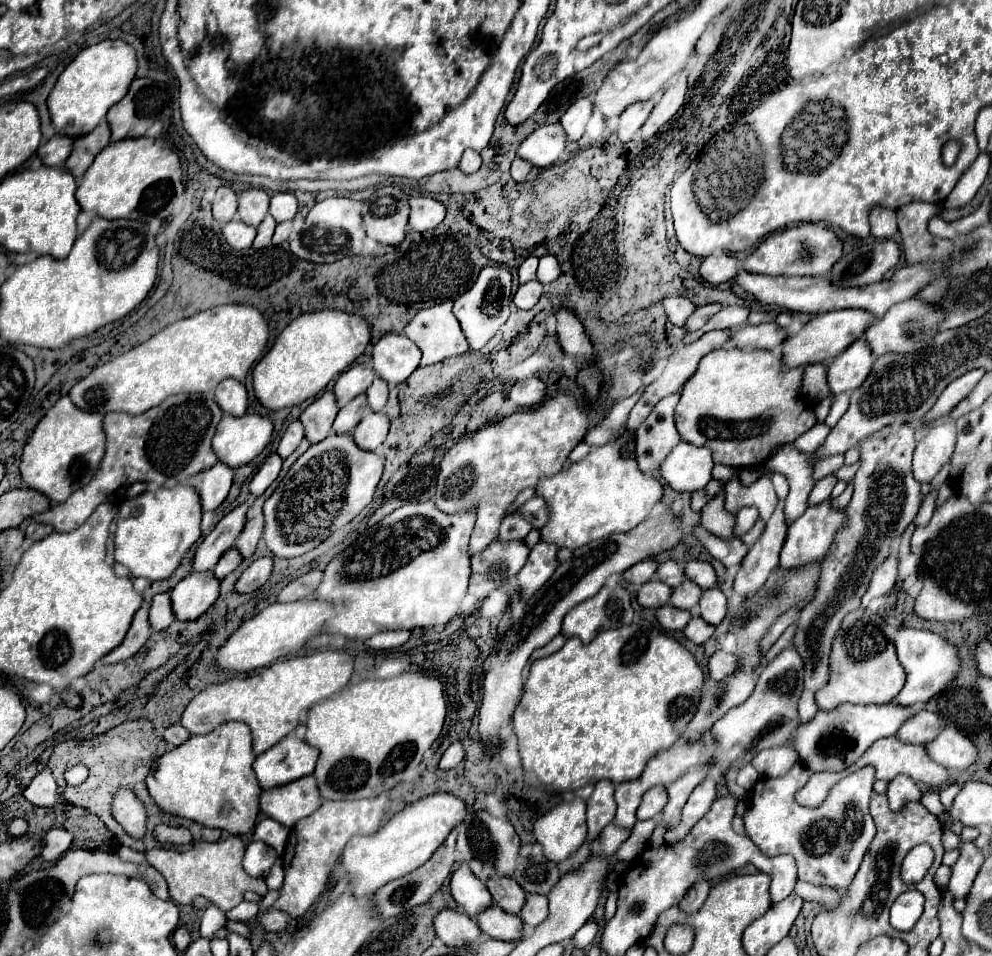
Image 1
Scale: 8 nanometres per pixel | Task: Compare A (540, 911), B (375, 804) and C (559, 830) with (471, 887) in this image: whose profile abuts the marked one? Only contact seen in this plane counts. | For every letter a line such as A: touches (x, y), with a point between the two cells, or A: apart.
A: apart
B: apart
C: apart

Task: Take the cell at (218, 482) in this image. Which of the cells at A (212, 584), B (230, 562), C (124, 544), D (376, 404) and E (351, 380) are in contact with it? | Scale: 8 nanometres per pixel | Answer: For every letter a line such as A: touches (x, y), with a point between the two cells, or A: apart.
A: apart
B: apart
C: touches (198, 495)
D: apart
E: apart

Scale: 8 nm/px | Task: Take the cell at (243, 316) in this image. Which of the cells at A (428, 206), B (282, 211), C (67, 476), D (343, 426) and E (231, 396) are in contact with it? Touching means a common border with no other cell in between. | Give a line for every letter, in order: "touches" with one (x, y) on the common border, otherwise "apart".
A: apart
B: apart
C: touches (81, 408)
D: apart
E: touches (228, 378)

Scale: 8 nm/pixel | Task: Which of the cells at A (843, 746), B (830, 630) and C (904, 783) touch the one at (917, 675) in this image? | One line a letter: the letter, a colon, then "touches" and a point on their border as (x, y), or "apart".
A: touches (904, 704)
B: apart
C: apart

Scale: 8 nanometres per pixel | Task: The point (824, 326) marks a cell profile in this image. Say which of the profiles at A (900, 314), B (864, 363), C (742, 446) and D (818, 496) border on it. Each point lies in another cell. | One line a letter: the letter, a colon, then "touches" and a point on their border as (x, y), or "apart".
A: touches (866, 327)
B: touches (842, 350)
C: touches (782, 364)
D: apart

